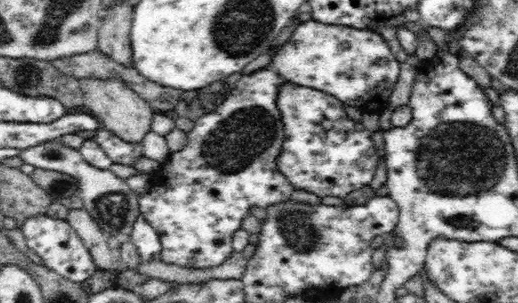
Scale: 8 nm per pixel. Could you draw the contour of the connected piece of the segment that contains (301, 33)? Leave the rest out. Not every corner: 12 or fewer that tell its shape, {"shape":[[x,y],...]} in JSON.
{"shape":[[301,22],[269,67],[378,114],[400,62],[380,34]]}

